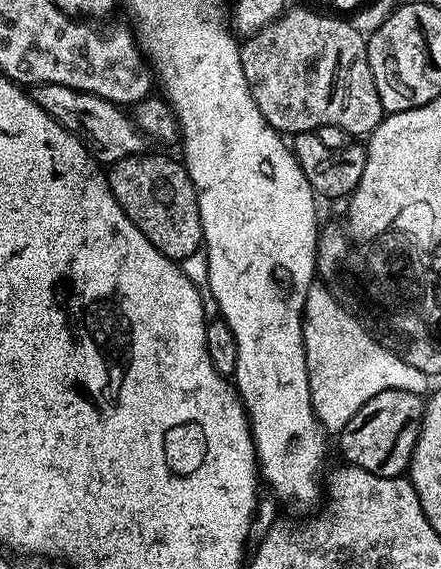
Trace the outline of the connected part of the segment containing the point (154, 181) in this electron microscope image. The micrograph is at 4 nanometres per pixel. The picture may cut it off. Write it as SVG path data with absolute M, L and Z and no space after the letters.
M148 154L131 155L111 164L106 171L108 188L112 190L112 196L116 198L126 217L130 217L130 221L134 221L136 228L144 234L146 241L150 241L150 245L154 245L154 249L158 249L167 259L181 261L201 250L196 244L196 213L199 211L196 187L179 158L167 159L164 155Z

